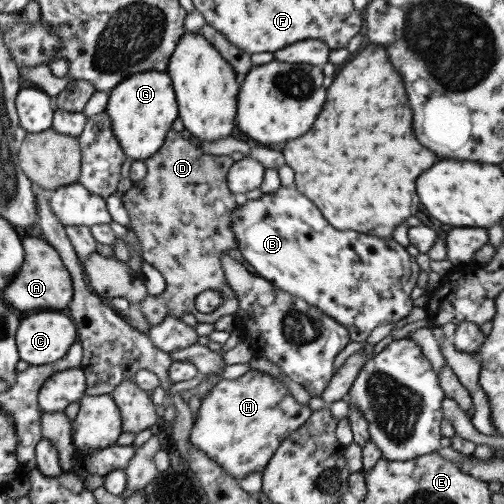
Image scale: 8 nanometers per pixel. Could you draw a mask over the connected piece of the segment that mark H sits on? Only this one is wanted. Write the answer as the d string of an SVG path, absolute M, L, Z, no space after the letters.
M249 369L235 380L220 379L200 400L188 444L240 479L250 472L261 473L279 444L310 414L309 407L297 403L283 382Z

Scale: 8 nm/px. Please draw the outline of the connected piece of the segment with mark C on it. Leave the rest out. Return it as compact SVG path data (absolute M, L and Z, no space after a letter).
M38 310L30 314L31 316L19 316L23 320L19 322L15 334L18 357L29 366L42 366L60 360L68 352L71 344L77 341L77 332L73 322L65 311Z

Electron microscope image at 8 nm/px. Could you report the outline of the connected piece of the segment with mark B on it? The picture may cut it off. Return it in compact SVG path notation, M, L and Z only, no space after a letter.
M280 186L275 192L262 194L257 199L240 199L236 206L236 210L234 210L232 216L230 216L230 227L232 228L233 234L236 236L236 246L241 256L244 261L251 265L251 268L254 268L257 276L264 278L269 284L272 284L279 290L288 292L291 296L296 296L297 299L305 301L307 305L315 306L321 313L327 315L329 319L333 319L333 321L341 325L341 327L345 326L347 333L349 333L349 339L352 342L360 343L365 341L369 333L379 325L387 325L390 322L395 323L401 319L405 319L413 308L409 293L413 290L415 279L420 271L419 267L417 267L417 263L415 263L414 256L410 256L405 251L405 248L393 241L392 238L382 239L355 231L338 231L323 218L320 210L295 187L287 188Z

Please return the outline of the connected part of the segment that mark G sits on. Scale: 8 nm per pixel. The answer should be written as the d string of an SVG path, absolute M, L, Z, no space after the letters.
M157 71L138 72L118 82L108 92L108 96L104 111L125 156L142 161L157 152L171 123L178 117L169 75Z

